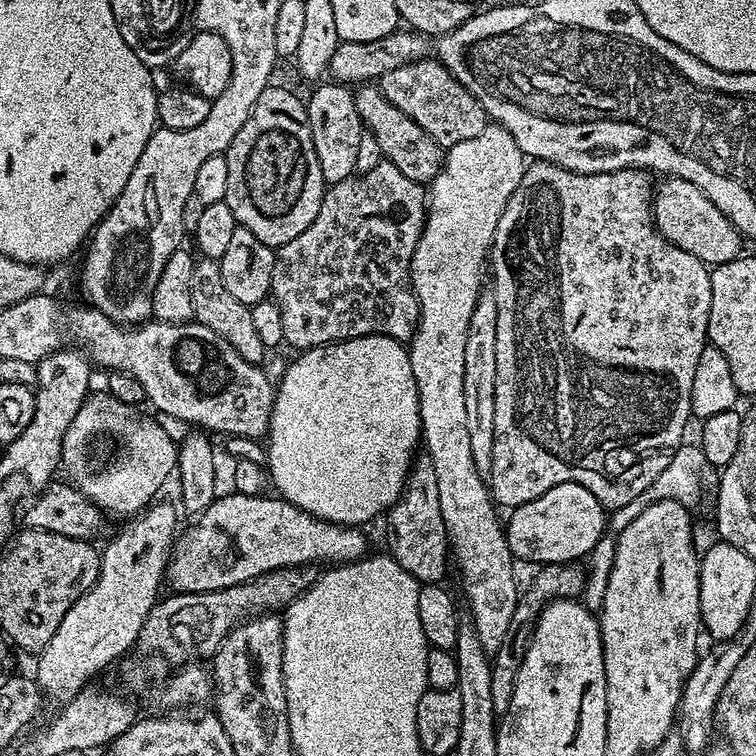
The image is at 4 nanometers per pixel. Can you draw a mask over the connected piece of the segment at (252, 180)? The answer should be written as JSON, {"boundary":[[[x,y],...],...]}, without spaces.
{"boundary":[[[269,86],[258,94],[250,118],[234,134],[234,142],[226,153],[230,175],[223,199],[234,210],[239,227],[250,230],[258,242],[279,250],[318,218],[326,185],[322,166],[318,166],[318,154],[314,154],[305,101],[288,88],[276,87]]]}

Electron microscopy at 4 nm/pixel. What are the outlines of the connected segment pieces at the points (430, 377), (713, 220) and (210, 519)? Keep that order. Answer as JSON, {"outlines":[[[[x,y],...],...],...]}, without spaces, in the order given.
{"outlines":[[[[490,122],[482,130],[482,134],[477,134],[475,138],[470,138],[467,142],[458,142],[452,148],[447,149],[444,153],[444,165],[440,168],[440,173],[430,181],[430,187],[426,192],[426,219],[424,221],[424,229],[416,243],[416,249],[412,255],[412,263],[410,265],[410,283],[412,292],[416,295],[416,301],[420,303],[420,320],[416,324],[416,332],[412,335],[410,343],[407,345],[408,357],[410,358],[410,370],[414,370],[414,378],[416,379],[416,389],[418,390],[418,402],[420,403],[420,430],[422,433],[422,444],[426,449],[426,454],[430,458],[430,462],[434,462],[434,474],[438,474],[438,502],[442,502],[442,518],[446,522],[446,530],[448,531],[448,542],[450,545],[451,555],[454,557],[454,564],[460,567],[460,576],[464,579],[464,596],[468,599],[468,608],[472,611],[470,622],[474,626],[474,630],[478,634],[478,642],[482,642],[482,646],[489,654],[494,654],[498,650],[498,646],[502,646],[502,638],[506,638],[506,630],[510,630],[510,622],[514,618],[514,610],[518,599],[518,587],[516,588],[516,576],[512,573],[512,564],[514,565],[514,557],[508,538],[506,535],[505,525],[502,520],[496,517],[498,513],[497,505],[494,503],[489,485],[486,483],[485,477],[478,474],[478,466],[474,466],[474,457],[470,451],[469,430],[466,427],[466,394],[462,394],[462,377],[464,376],[466,367],[466,330],[470,330],[470,314],[474,314],[474,306],[479,302],[482,295],[480,289],[480,267],[485,267],[486,253],[492,247],[492,239],[496,233],[498,226],[498,218],[502,214],[502,210],[506,210],[506,202],[510,202],[510,194],[514,194],[514,190],[518,186],[518,182],[522,182],[522,174],[526,167],[526,157],[524,151],[518,146],[518,142],[514,142],[514,138],[510,134],[510,130],[506,130],[501,124]]],[[[669,175],[661,179],[654,192],[652,201],[652,219],[656,229],[674,246],[686,250],[686,254],[694,254],[704,264],[715,266],[735,260],[741,255],[742,237],[739,230],[732,225],[730,218],[694,186],[694,182],[684,180],[680,176]]],[[[235,490],[229,493],[229,496],[217,495],[216,501],[195,517],[196,524],[190,525],[185,532],[183,529],[177,535],[172,546],[172,555],[168,557],[166,573],[167,583],[172,583],[173,593],[225,590],[227,587],[250,583],[279,568],[312,566],[315,560],[351,562],[361,559],[369,551],[368,540],[360,533],[363,531],[359,527],[318,520],[306,510],[272,494],[247,496]]]]}

